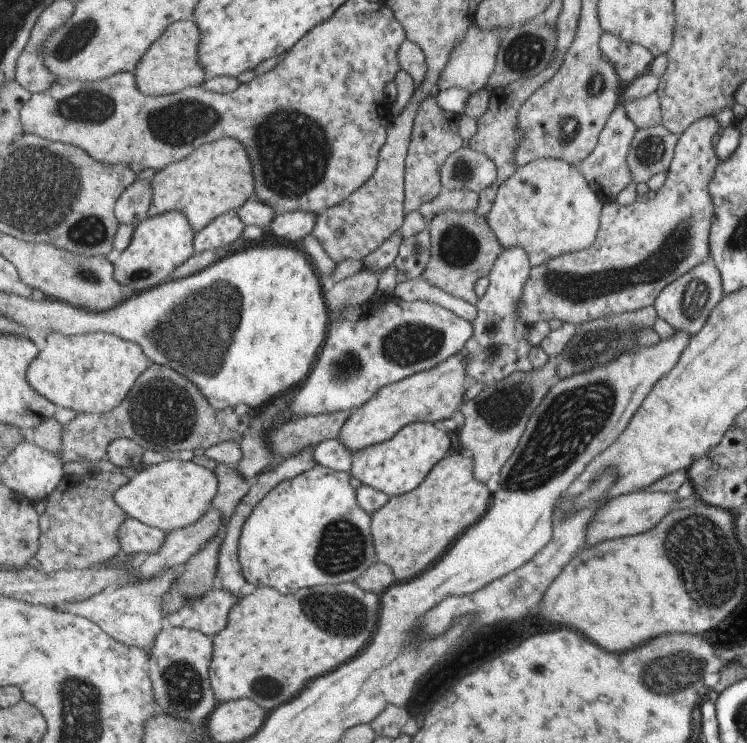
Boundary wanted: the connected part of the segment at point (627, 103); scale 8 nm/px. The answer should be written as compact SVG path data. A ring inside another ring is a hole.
M649 94L639 100L631 100L631 98L623 100L623 110L625 110L627 118L635 124L637 130L645 130L645 128L663 124L661 104L659 104L657 94Z

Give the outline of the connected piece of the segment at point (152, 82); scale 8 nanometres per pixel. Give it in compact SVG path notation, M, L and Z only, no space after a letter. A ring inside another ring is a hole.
M195 20L177 22L167 28L167 32L153 44L153 48L143 56L143 62L133 72L137 76L139 90L147 96L169 96L183 92L185 88L197 88L205 84L207 72L199 62L199 46L201 46L201 28Z

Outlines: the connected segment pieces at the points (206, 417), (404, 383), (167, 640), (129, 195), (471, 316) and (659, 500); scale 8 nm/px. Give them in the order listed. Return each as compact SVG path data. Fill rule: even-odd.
M153 364L141 378L139 382L135 384L135 388L131 390L131 396L127 396L127 400L115 408L113 412L109 414L77 414L71 422L63 424L63 446L57 448L59 450L59 460L61 462L103 462L109 458L109 448L115 440L121 440L121 438L129 438L129 440L135 440L137 444L141 444L145 450L163 450L163 452L169 452L169 454L175 454L175 452L183 452L183 450L189 450L189 452L205 452L217 444L223 444L223 442L241 442L243 440L243 434L245 430L249 428L247 424L247 418L245 420L241 416L235 416L235 410L229 408L225 412L213 408L213 404L207 400L207 396L199 390L199 386L195 382L191 382L187 376L183 376L181 372L173 370L173 368L165 368L165 366L159 366L159 364Z
M461 352L459 356L453 356L451 360L439 364L439 368L415 374L407 380L401 380L399 384L389 384L373 400L369 400L367 406L351 414L349 422L341 430L339 442L351 454L359 454L365 448L393 440L409 424L415 422L439 424L441 420L451 418L455 410L461 410L463 406L463 380L465 380L463 368L465 368L465 356Z
M165 626L151 650L151 682L161 714L169 714L189 724L207 724L217 710L219 700L211 682L211 664L215 660L215 640L199 630Z
M135 182L117 204L117 216L121 226L143 224L149 218L149 210L153 204L153 188L151 182Z
M415 278L415 280L405 280L405 282L397 282L397 288L393 292L397 298L401 300L411 300L411 302L433 302L437 306L443 306L445 310L455 312L459 318L463 318L465 322L473 322L477 316L477 308L473 304L469 304L463 298L451 296L445 290L441 290L435 284L429 284L425 278Z
M639 492L639 494L625 494L609 500L609 506L605 504L591 520L587 528L587 544L595 544L599 540L609 540L617 536L627 534L639 534L653 526L657 526L663 516L667 516L673 508L673 504L679 502L677 494L663 494L663 492Z

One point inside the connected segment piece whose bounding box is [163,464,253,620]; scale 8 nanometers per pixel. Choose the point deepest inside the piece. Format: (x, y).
(197, 578)

